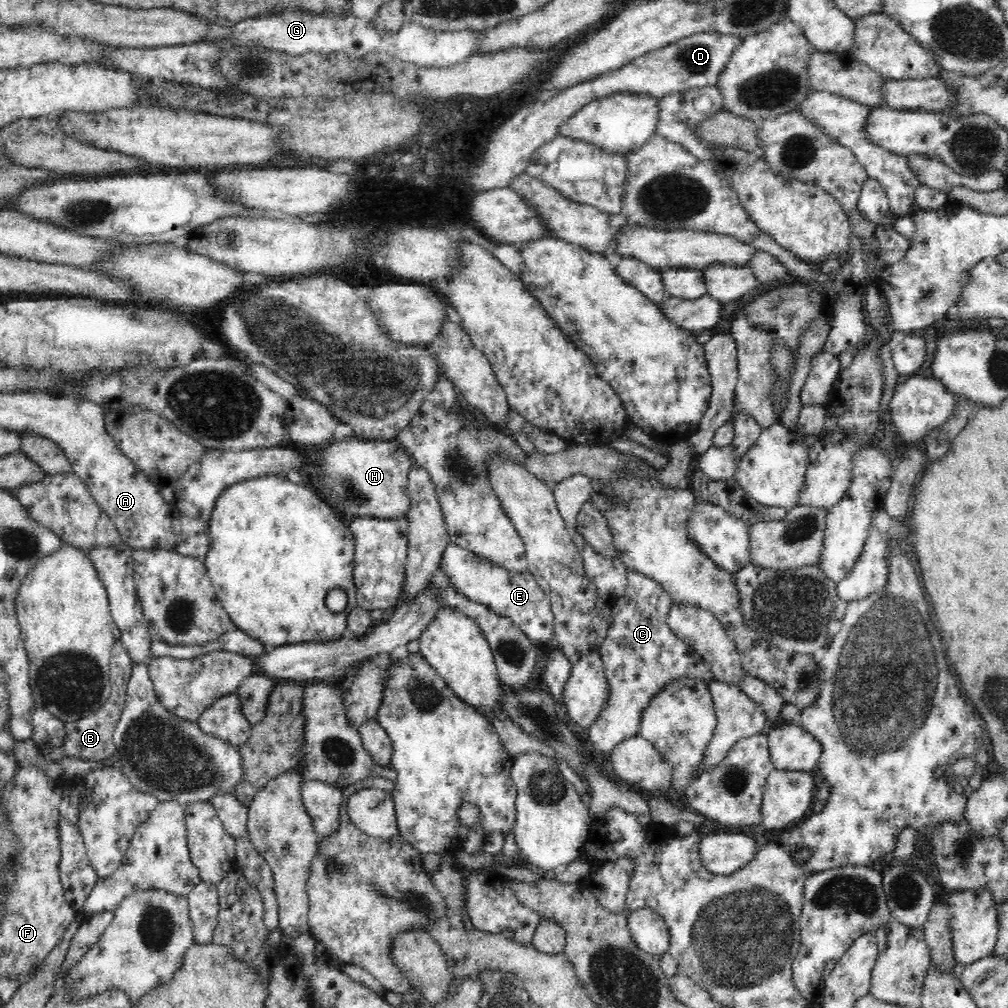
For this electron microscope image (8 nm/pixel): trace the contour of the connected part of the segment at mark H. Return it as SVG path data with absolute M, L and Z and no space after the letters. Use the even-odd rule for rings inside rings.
M328 438L324 440L316 450L316 462L314 462L314 476L318 478L318 486L315 487L321 497L332 507L340 522L348 525L356 518L369 517L397 517L409 510L409 494L407 474L414 464L412 455L399 442L384 442L379 439L360 438Z

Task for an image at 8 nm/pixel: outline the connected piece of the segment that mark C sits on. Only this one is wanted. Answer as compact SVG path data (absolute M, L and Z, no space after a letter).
M628 570L624 596L611 607L607 635L599 648L607 678L604 708L585 730L586 740L601 759L625 738L638 734L641 710L661 685L682 675L697 676L707 682L712 680L705 660L672 632L667 621L672 606L672 597L662 584Z

